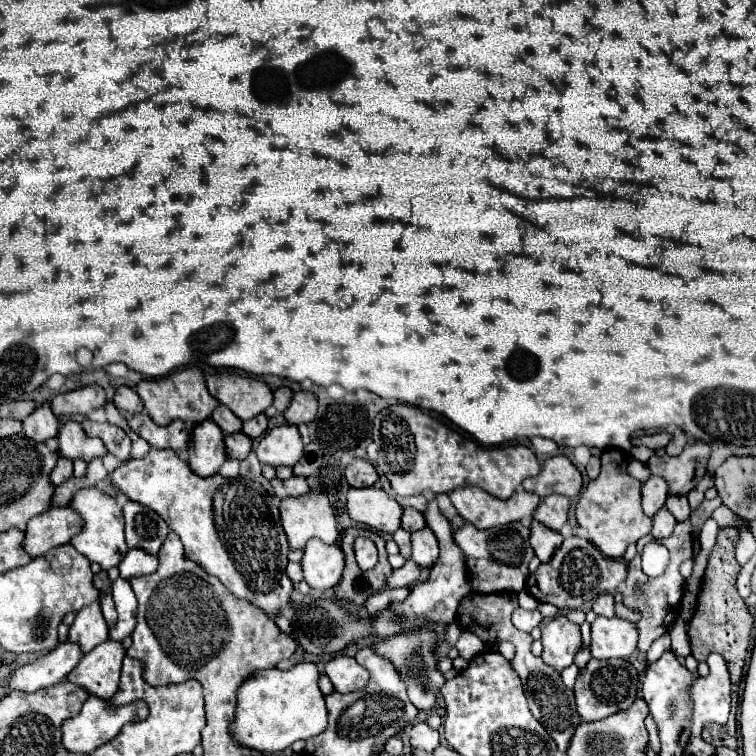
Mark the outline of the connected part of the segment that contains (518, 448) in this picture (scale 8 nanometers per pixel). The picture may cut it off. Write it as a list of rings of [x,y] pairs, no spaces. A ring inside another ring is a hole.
[[[392,404],[376,416],[374,442],[378,444],[378,472],[390,480],[392,488],[400,496],[422,494],[424,490],[440,494],[440,492],[452,492],[460,486],[480,486],[482,490],[486,490],[488,494],[492,494],[496,498],[510,498],[514,494],[514,490],[522,484],[524,478],[536,476],[540,472],[540,464],[530,448],[526,448],[522,444],[482,448],[470,439],[467,439],[464,444],[464,438],[458,432],[450,430],[446,424],[438,422],[430,414],[426,414],[420,408],[410,406],[410,404]]]

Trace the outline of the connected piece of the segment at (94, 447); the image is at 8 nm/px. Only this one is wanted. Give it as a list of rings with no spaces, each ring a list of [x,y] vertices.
[[[66,420],[60,426],[58,432],[58,444],[60,444],[60,454],[70,460],[82,458],[84,462],[90,462],[96,456],[104,456],[108,450],[100,438],[90,438],[84,434],[82,426],[76,420]]]

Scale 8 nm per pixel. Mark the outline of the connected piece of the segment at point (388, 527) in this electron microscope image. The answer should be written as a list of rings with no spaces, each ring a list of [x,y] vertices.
[[[374,486],[350,488],[346,508],[354,522],[388,534],[400,528],[400,518],[404,512],[404,508],[394,498],[390,498],[382,488]]]

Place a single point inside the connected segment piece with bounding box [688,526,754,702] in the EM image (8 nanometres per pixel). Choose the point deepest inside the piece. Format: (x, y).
(722, 623)

